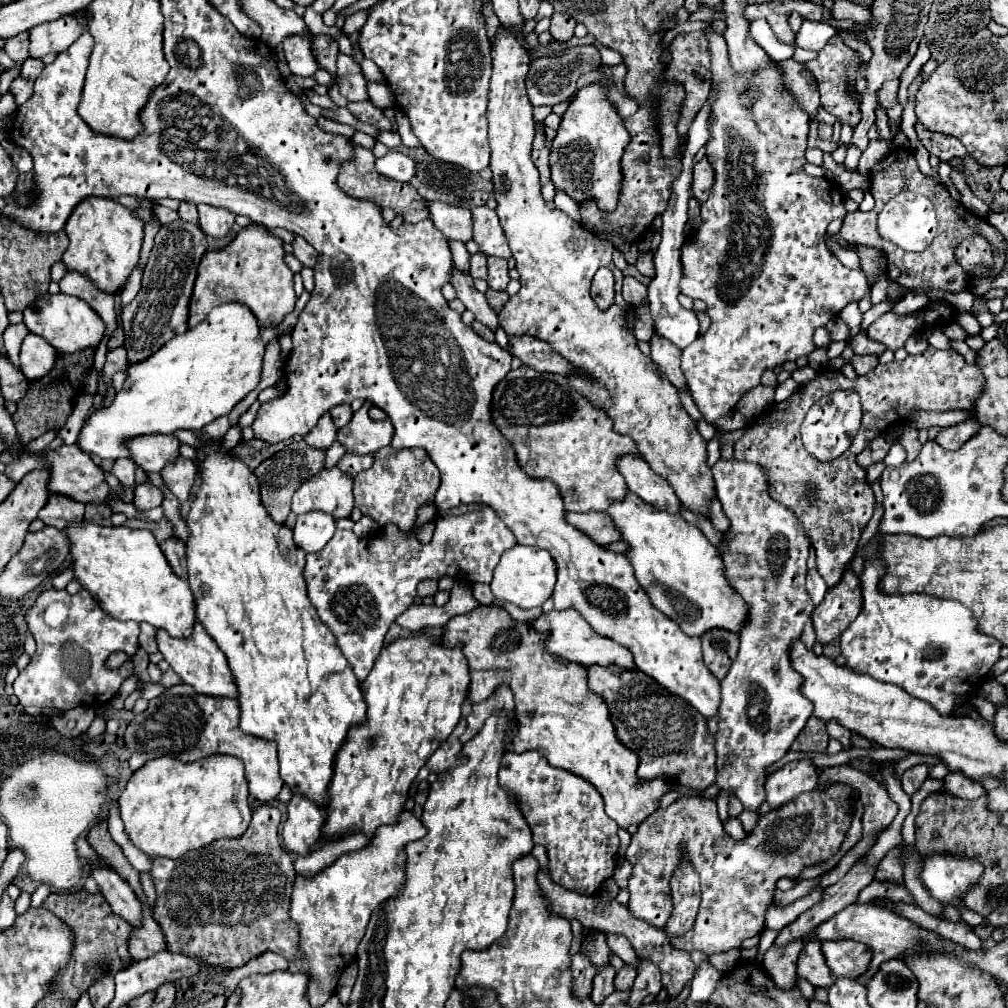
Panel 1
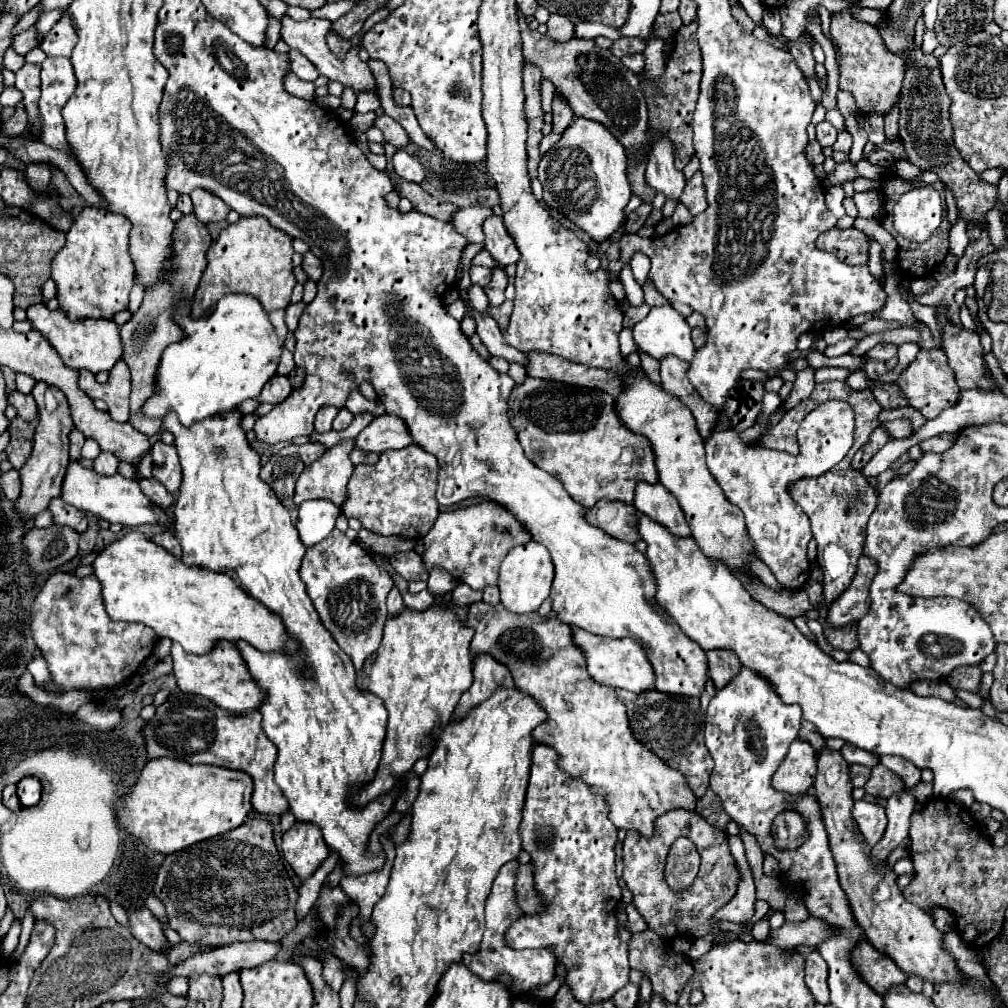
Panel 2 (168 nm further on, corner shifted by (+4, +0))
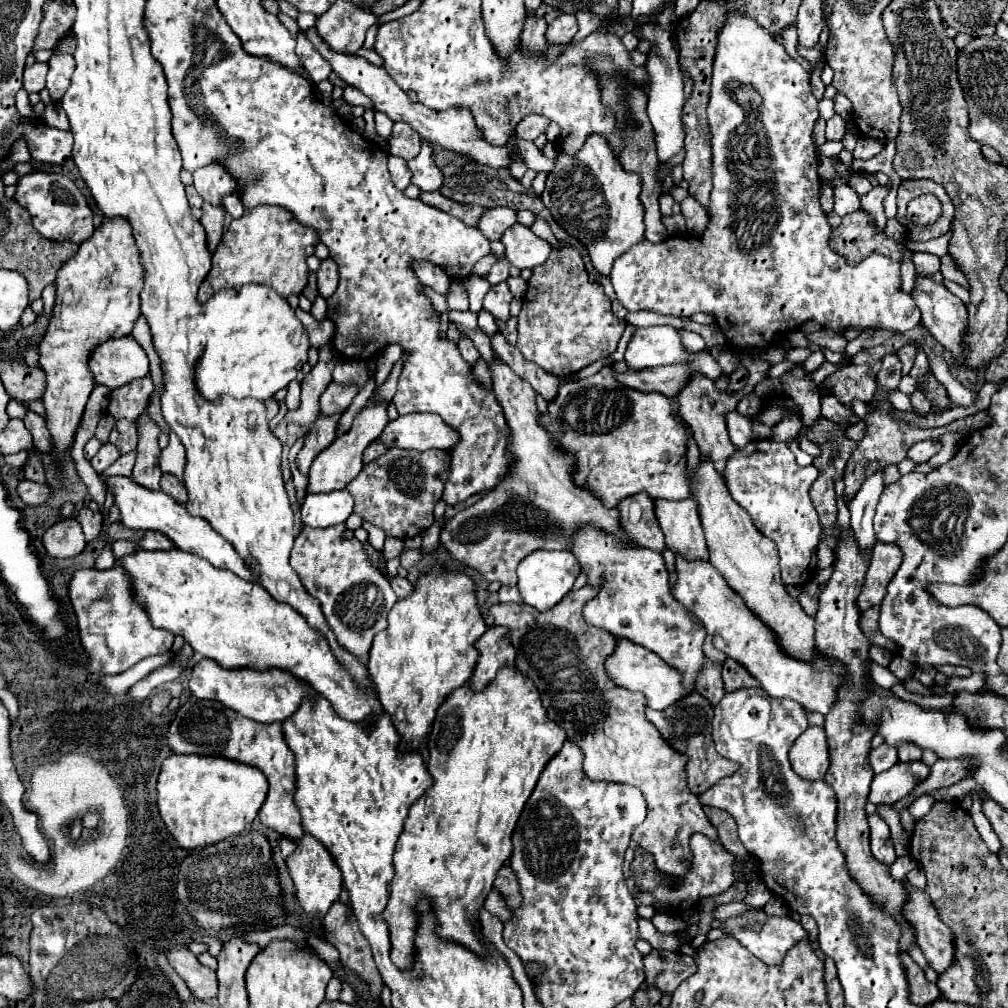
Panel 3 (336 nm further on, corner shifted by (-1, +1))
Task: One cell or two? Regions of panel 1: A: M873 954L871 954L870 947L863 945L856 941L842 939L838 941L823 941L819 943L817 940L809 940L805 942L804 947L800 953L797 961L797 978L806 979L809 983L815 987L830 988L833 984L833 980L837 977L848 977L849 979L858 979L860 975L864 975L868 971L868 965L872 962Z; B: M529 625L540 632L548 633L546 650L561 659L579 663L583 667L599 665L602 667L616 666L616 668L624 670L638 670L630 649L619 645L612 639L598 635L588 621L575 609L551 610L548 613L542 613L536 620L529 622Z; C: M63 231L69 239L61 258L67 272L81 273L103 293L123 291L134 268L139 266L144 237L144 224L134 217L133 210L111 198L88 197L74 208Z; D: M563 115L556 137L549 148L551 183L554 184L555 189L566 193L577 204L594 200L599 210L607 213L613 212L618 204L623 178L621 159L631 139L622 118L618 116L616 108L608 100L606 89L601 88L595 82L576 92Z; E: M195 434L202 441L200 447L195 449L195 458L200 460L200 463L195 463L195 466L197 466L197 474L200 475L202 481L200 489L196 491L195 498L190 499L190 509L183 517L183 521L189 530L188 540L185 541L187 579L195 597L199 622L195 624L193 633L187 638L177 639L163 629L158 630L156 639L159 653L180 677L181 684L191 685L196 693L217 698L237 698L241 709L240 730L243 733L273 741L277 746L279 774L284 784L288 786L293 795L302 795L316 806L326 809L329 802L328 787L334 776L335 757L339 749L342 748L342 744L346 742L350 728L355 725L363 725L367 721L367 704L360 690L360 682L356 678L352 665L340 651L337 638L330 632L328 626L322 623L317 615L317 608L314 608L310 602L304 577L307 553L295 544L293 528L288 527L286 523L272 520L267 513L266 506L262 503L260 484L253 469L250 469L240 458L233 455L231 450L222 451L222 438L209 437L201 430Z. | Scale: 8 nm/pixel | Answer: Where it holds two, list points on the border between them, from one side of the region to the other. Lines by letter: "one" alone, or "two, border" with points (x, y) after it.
A: two, border (820, 943), (826, 966), (834, 978)
B: one
C: one
D: one
E: two, border (198, 623), (225, 655), (238, 692), (237, 698)

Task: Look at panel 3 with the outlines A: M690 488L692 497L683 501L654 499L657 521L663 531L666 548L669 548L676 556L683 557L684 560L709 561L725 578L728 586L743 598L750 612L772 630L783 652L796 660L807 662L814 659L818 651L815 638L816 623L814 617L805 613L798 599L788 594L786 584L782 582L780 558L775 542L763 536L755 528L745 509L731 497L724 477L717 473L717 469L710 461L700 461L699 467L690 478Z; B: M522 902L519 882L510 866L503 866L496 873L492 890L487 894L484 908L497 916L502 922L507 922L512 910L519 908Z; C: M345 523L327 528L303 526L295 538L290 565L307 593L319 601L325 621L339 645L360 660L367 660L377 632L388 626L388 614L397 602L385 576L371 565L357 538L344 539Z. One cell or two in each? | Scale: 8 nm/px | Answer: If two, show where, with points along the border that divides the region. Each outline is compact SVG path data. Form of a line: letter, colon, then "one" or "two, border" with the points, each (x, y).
A: two, border (691, 498), (697, 505), (709, 560)
B: two, border (492, 889), (501, 899), (511, 910)
C: one

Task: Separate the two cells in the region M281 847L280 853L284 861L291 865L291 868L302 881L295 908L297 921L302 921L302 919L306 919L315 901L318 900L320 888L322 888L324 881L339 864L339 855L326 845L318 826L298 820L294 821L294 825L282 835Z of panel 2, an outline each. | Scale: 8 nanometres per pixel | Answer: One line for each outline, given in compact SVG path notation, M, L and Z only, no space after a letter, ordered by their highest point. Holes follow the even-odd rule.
M298 820L282 835L281 847L284 861L291 865L302 882L316 871L331 851L318 826Z
M332 850L329 851L324 862L316 868L316 871L314 871L308 879L305 879L301 883L301 887L299 887L299 898L295 908L297 921L306 919L315 901L318 900L320 888L322 888L328 875L330 875L336 865L339 864L339 861L338 853Z

